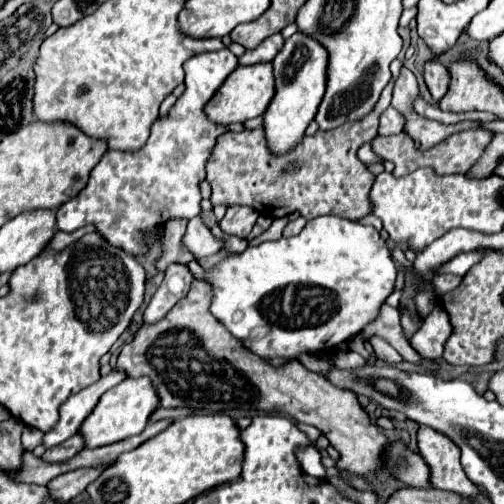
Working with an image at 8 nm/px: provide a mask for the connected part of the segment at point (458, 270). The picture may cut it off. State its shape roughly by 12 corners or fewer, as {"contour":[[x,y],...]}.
{"contour":[[460,253],[450,259],[442,273],[464,275],[476,261],[476,253]]}

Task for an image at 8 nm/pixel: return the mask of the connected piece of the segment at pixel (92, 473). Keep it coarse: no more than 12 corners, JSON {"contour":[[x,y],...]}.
{"contour":[[76,469],[48,483],[50,499],[70,503],[104,471]]}

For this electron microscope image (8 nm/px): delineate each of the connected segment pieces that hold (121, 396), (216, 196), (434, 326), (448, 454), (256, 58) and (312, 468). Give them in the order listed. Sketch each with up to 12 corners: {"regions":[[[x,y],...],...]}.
{"regions":[[[148,377],[100,397],[78,435],[84,447],[144,431],[158,407]],[[374,111],[272,157],[262,129],[218,137],[212,205],[266,217],[370,213],[374,175],[356,157]],[[440,305],[422,321],[410,345],[436,359],[452,333]],[[420,425],[418,449],[432,487],[466,497],[480,487],[466,477],[450,437]],[[280,33],[238,57],[238,65],[270,63],[282,49]],[[316,447],[298,453],[302,469],[314,477],[326,477],[322,455]]]}

